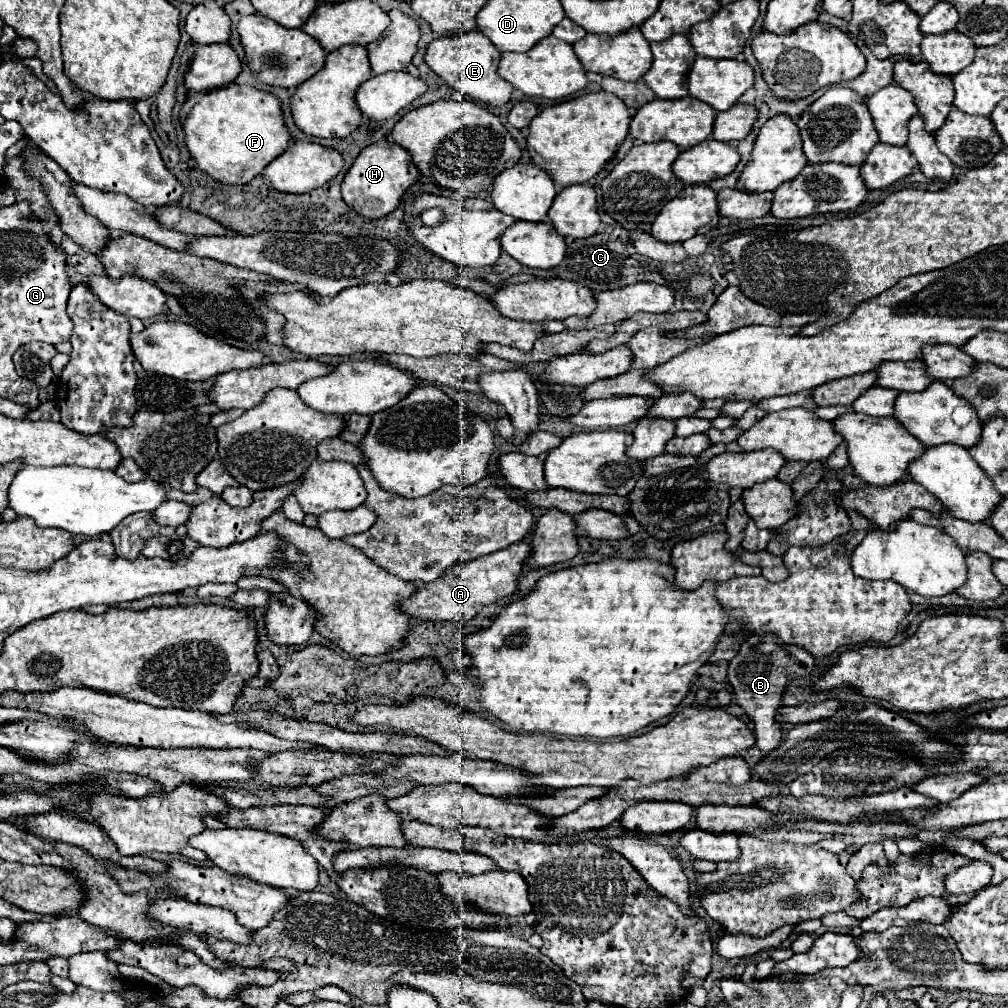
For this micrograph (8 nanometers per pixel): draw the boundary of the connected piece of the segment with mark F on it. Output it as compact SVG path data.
M228 84L218 90L194 94L182 106L182 126L186 146L198 168L224 184L246 184L258 176L290 144L284 124L282 102L252 86Z

